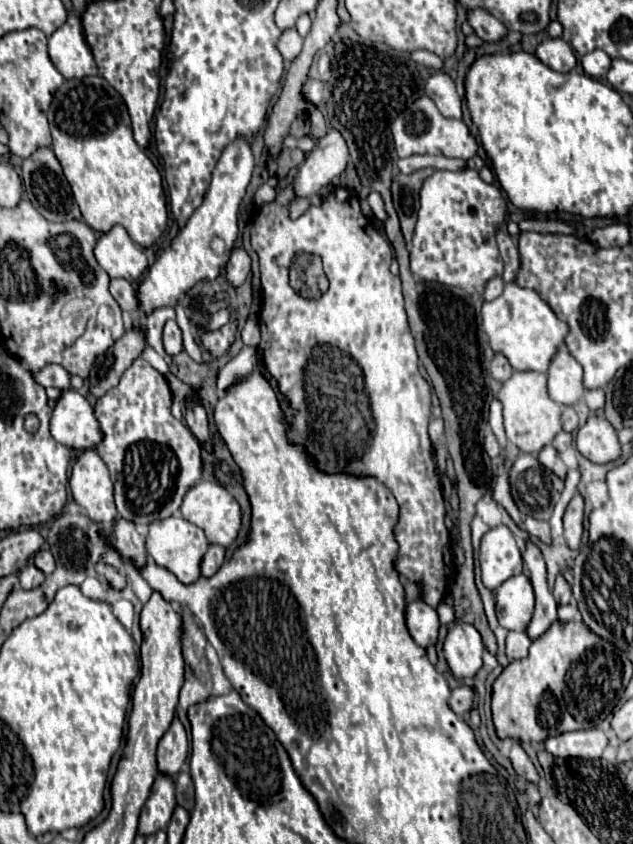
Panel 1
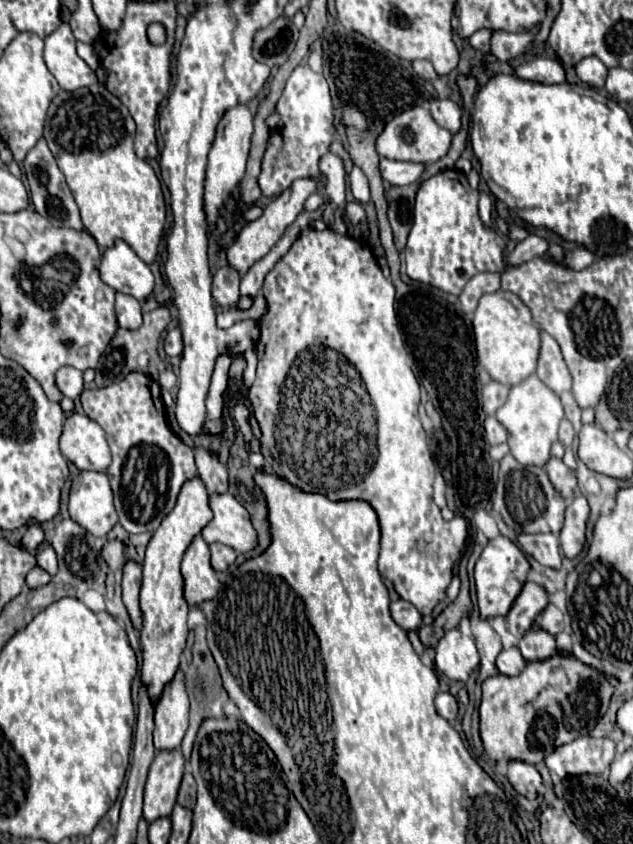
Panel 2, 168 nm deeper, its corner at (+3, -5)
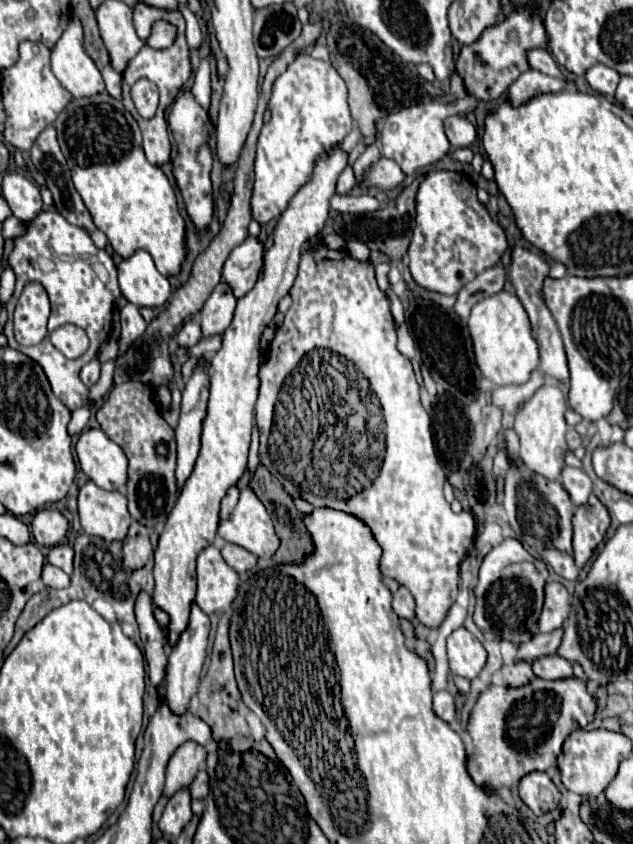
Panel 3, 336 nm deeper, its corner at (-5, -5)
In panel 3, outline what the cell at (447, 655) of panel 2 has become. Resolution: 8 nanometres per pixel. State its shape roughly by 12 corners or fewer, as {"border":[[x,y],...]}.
{"border":[[457,628],[447,638],[453,674],[471,680],[487,652],[471,632]]}

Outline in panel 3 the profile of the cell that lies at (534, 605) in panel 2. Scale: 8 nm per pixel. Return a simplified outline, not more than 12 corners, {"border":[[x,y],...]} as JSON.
{"border":[[549,580],[539,632],[553,632],[569,616],[569,592]]}

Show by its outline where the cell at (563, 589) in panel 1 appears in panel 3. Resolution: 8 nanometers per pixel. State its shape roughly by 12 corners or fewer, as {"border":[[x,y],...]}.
{"border":[[535,634],[517,648],[515,660],[533,662],[551,656],[561,644],[561,634]]}

